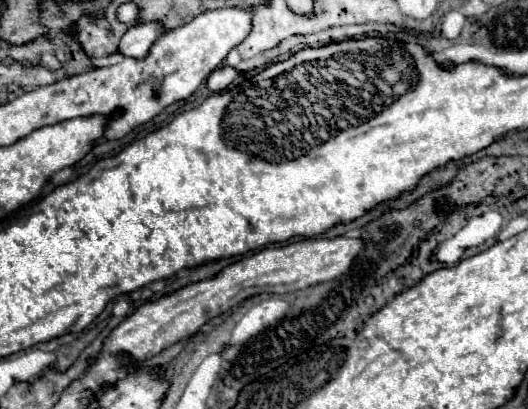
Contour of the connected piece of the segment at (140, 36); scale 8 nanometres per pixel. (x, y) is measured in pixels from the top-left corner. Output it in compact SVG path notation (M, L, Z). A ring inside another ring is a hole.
M144 23L144 25L136 25L130 27L128 33L122 37L120 43L120 53L128 55L128 57L136 57L142 59L148 49L152 47L152 43L162 35L162 27L160 23Z

